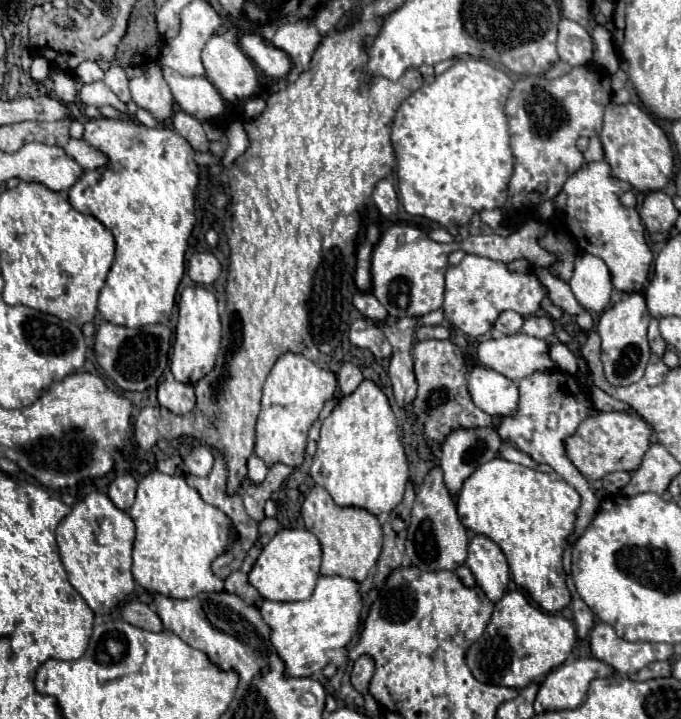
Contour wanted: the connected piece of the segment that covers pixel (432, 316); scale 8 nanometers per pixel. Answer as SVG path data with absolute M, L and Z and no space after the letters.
M436 309L436 311L432 311L432 313L424 315L424 317L420 317L420 319L418 319L418 327L420 327L420 325L428 325L428 327L432 327L432 325L442 323L442 319L444 319L442 309Z

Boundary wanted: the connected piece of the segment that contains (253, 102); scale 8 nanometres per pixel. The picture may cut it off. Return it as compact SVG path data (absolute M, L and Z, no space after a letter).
M260 97L248 99L248 101L246 101L246 117L248 117L248 119L258 117L258 115L264 111L264 107L266 107L266 103L264 103Z

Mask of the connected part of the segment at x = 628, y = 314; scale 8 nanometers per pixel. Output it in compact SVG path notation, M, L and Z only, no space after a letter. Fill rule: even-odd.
M642 293L626 295L624 299L614 303L600 315L596 323L596 331L602 337L604 373L612 385L632 385L642 379L650 359L650 347L646 339L648 323L650 323L650 313L646 309L646 299Z

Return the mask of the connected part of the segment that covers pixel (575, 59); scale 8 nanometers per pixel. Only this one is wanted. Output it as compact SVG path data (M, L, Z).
M562 17L558 23L558 55L562 61L570 63L572 67L578 65L586 65L592 61L592 53L594 53L594 43L592 37L588 35L588 31Z

